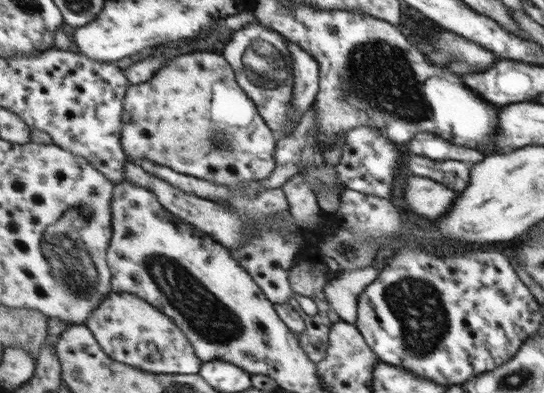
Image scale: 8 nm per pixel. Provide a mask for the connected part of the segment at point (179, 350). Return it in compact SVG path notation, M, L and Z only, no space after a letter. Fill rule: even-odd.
M110 293L101 302L101 305L92 311L90 320L85 325L95 334L96 341L100 343L104 352L120 363L152 374L196 374L202 367L202 362L196 358L190 343L184 337L183 330L179 328L179 325L176 325L172 317L165 312L160 312L160 309L155 305L139 296L130 293ZM154 346L157 349L156 352L152 352Z

